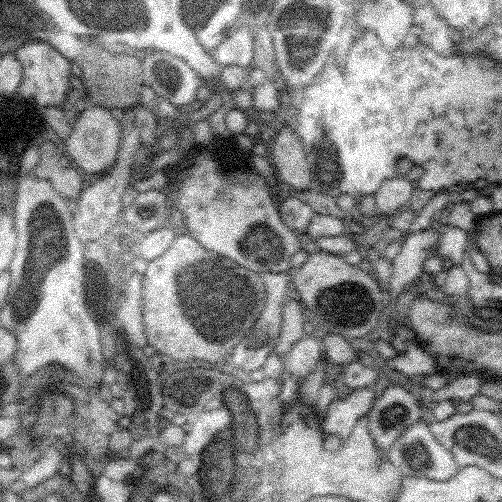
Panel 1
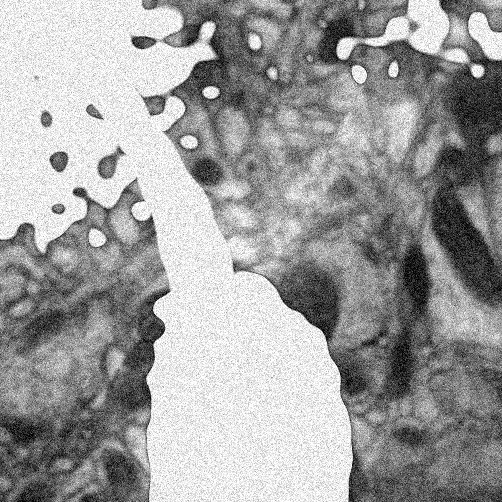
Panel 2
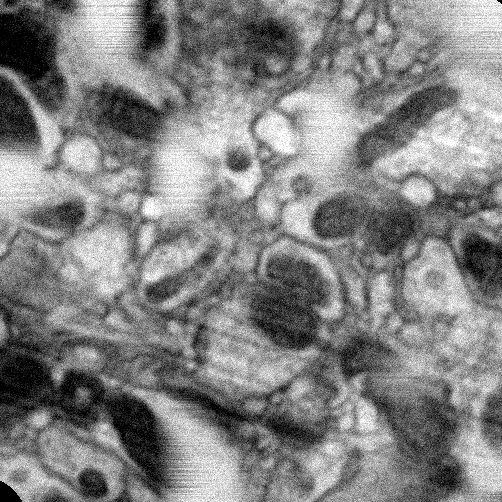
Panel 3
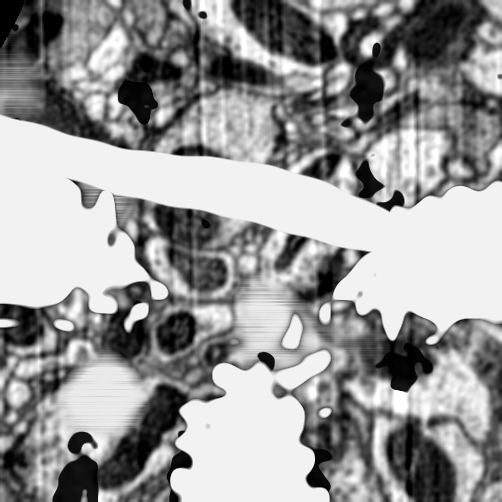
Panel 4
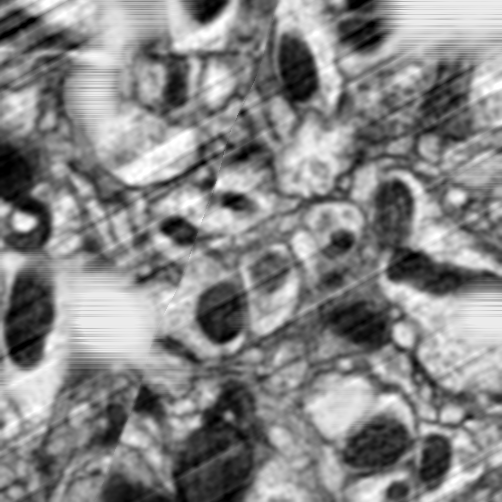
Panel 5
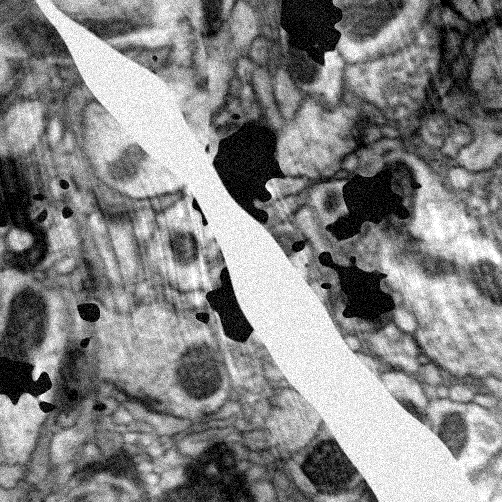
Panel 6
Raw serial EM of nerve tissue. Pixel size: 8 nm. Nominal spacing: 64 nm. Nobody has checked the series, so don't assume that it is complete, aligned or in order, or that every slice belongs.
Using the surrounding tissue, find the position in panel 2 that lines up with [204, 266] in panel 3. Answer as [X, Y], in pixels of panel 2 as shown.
[304, 214]

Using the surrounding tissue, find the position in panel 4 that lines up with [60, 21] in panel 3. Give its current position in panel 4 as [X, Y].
[497, 440]

